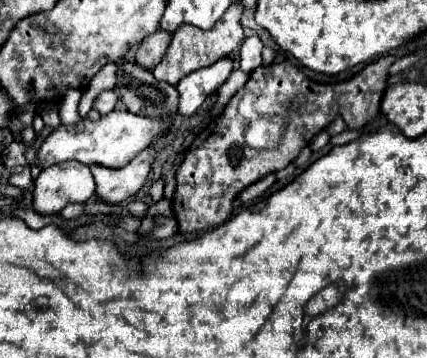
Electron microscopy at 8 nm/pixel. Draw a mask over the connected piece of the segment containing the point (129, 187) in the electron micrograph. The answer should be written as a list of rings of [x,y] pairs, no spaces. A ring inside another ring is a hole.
[[[163,136],[153,146],[145,148],[125,168],[111,170],[107,166],[91,166],[91,172],[95,174],[95,182],[97,182],[97,196],[103,196],[103,200],[107,204],[121,204],[135,192],[139,192],[143,188],[149,172],[153,170],[155,160],[169,146],[169,142],[171,142],[169,138],[171,136]]]

